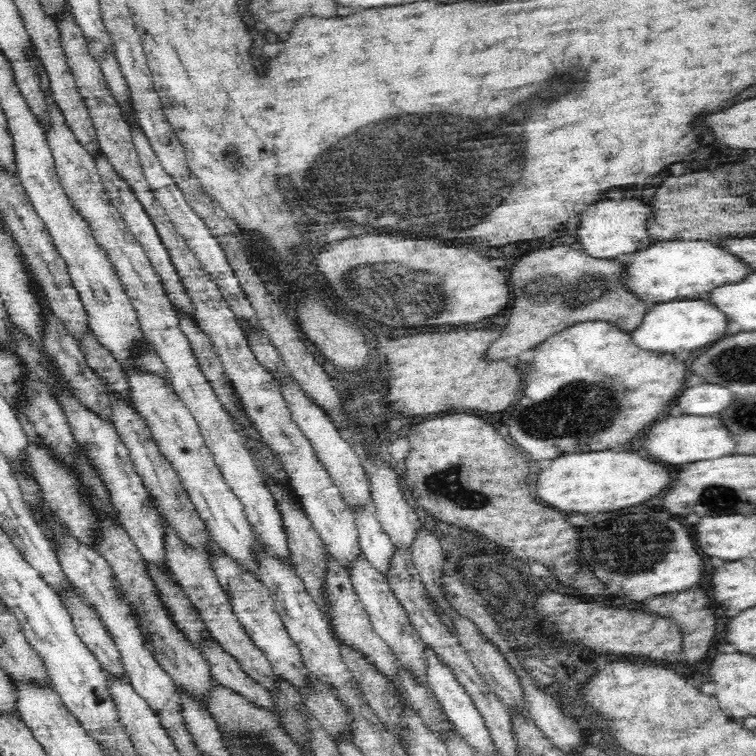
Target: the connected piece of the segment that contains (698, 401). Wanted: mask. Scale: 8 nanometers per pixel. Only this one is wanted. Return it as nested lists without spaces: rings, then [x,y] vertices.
[[[700,384],[688,388],[682,388],[674,400],[674,404],[666,410],[670,414],[710,416],[718,414],[728,406],[728,402],[734,400],[730,391],[720,385]]]

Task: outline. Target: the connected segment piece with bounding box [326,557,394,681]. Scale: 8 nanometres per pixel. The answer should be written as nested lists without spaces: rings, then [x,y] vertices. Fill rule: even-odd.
[[[329,558],[329,571],[327,574],[327,588],[326,597],[330,599],[331,614],[333,614],[333,623],[339,637],[349,644],[353,644],[358,650],[361,650],[386,676],[392,681],[392,674],[394,674],[394,657],[392,657],[392,650],[386,644],[386,641],[373,629],[371,618],[366,612],[365,606],[359,600],[355,592],[354,585],[348,573],[336,565],[336,561]]]

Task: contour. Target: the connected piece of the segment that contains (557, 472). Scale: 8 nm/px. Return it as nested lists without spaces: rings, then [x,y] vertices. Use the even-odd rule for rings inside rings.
[[[586,452],[586,454],[566,454],[550,462],[534,478],[534,498],[558,512],[572,514],[592,514],[610,512],[618,508],[628,508],[646,498],[660,494],[670,484],[670,474],[662,465],[640,458],[636,452]]]

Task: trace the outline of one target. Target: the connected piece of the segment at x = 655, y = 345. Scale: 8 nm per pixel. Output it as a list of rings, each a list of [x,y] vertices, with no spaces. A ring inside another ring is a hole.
[[[682,299],[652,305],[644,311],[642,321],[627,334],[630,343],[651,353],[676,352],[676,350],[694,350],[723,338],[726,332],[726,320],[721,312],[714,309],[704,299]]]

